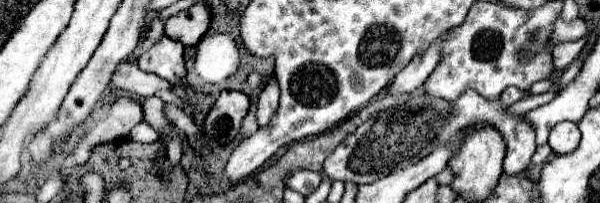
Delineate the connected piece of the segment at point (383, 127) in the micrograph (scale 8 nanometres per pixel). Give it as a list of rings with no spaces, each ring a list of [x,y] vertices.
[[[465,91],[455,103],[443,103],[441,99],[427,99],[423,97],[411,97],[403,103],[401,109],[389,109],[379,113],[377,117],[371,117],[365,121],[365,125],[359,125],[355,133],[351,133],[329,157],[323,165],[323,171],[335,181],[353,181],[353,183],[373,183],[375,179],[381,179],[383,175],[389,175],[391,171],[403,169],[411,163],[417,163],[423,159],[423,155],[429,155],[435,149],[435,143],[443,143],[443,139],[451,139],[455,133],[459,133],[463,127],[469,127],[471,121],[489,121],[493,127],[503,135],[507,153],[503,161],[505,175],[519,175],[523,173],[531,157],[535,153],[535,131],[523,123],[523,117],[509,115],[507,109],[499,107],[499,101],[487,101],[475,91]]]

